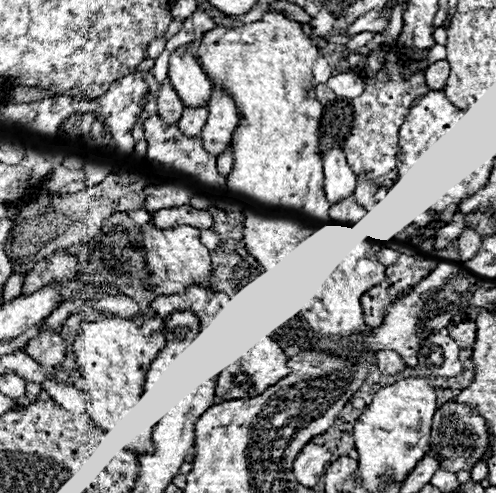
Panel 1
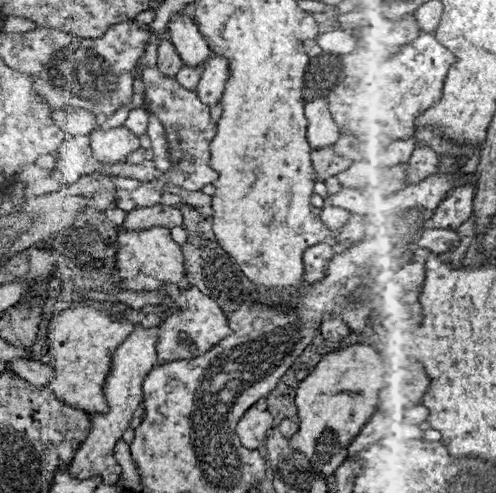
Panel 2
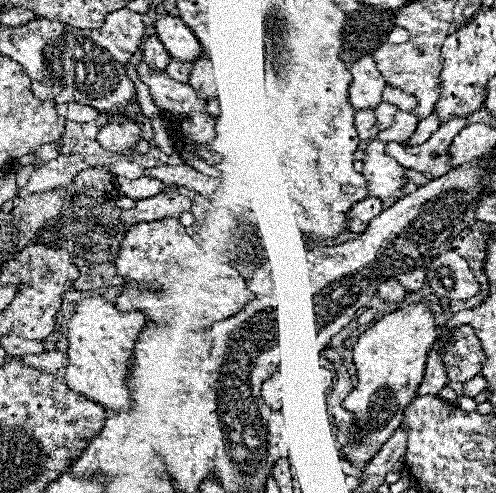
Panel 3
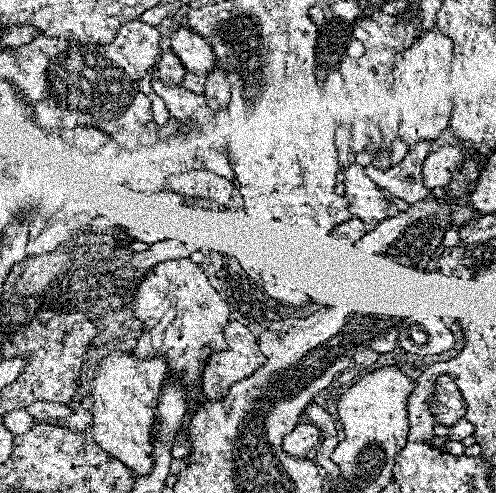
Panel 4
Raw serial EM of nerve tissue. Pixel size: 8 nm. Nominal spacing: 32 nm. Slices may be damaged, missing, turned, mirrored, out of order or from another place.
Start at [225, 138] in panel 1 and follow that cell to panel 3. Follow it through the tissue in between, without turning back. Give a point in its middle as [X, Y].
[204, 81]

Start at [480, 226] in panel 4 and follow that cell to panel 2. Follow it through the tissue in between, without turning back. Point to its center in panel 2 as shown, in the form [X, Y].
[440, 240]

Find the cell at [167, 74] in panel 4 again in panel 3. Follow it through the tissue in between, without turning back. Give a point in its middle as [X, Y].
[156, 58]

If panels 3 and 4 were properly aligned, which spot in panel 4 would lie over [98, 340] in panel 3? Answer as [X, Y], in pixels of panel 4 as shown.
[120, 395]

